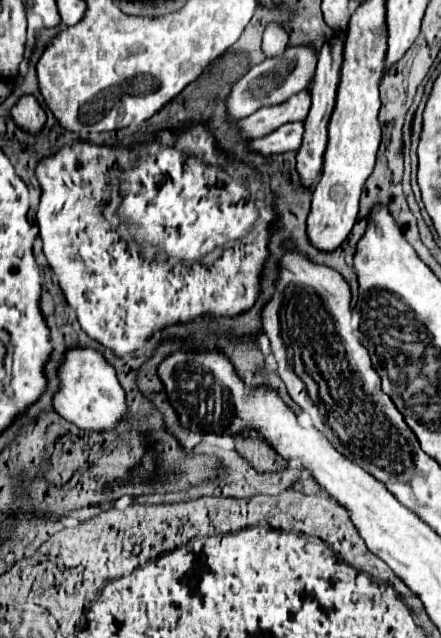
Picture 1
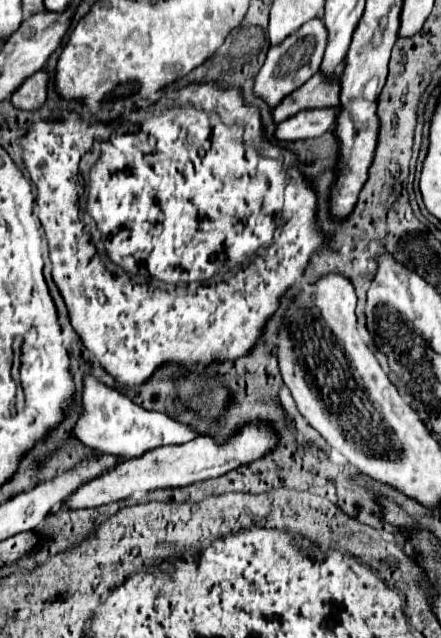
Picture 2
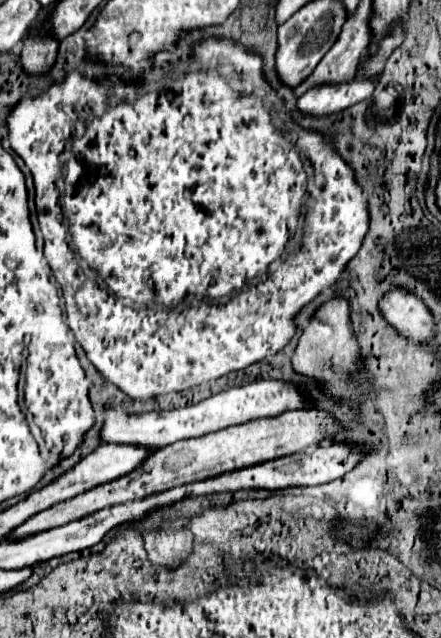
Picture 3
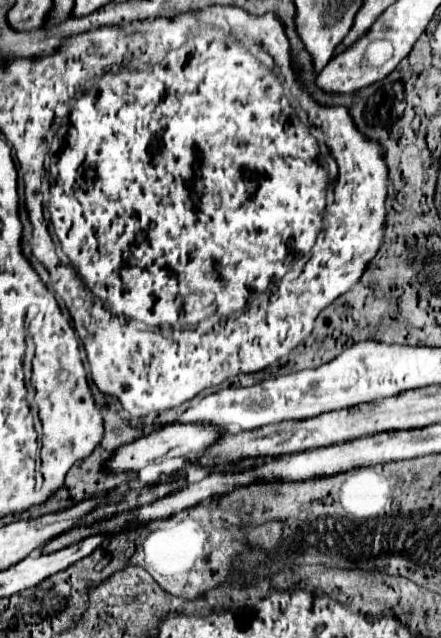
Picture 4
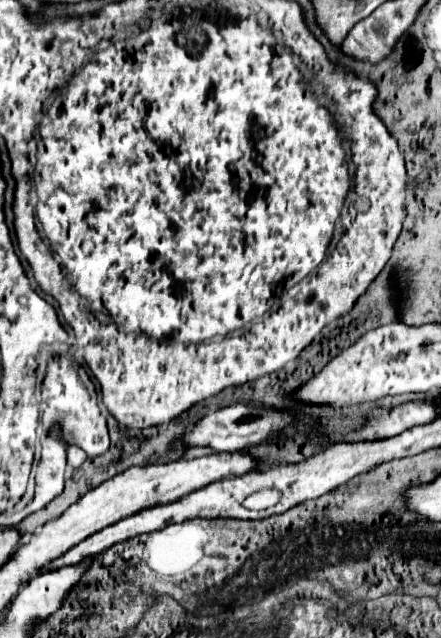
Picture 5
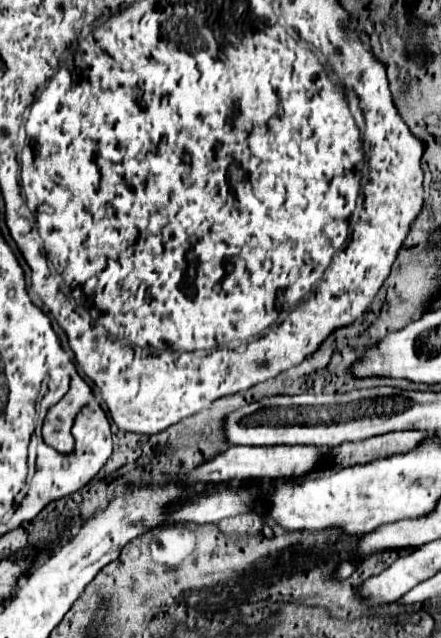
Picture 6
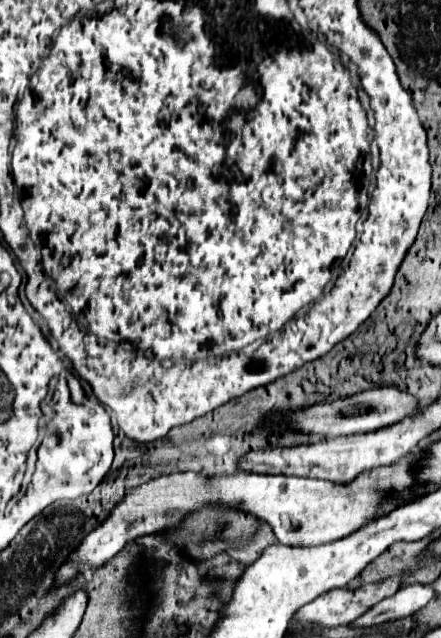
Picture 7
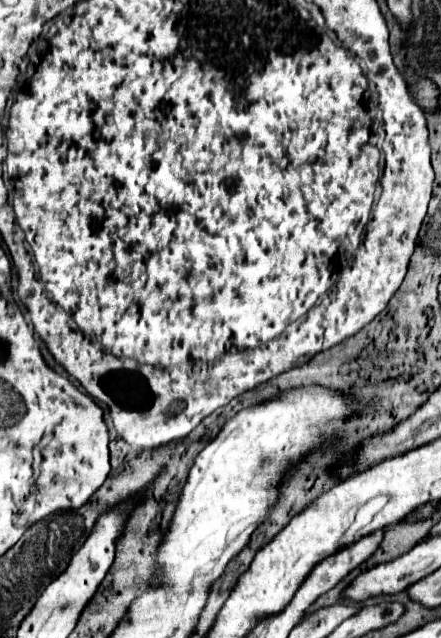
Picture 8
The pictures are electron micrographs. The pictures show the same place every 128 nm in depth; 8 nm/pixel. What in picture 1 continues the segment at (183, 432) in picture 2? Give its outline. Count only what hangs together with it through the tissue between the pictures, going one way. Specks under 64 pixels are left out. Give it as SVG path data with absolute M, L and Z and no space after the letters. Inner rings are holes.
M72 346L64 352L64 360L58 366L58 380L60 386L54 394L54 408L56 412L74 422L80 430L112 430L118 420L124 416L124 390L116 380L116 372L108 360L92 348Z

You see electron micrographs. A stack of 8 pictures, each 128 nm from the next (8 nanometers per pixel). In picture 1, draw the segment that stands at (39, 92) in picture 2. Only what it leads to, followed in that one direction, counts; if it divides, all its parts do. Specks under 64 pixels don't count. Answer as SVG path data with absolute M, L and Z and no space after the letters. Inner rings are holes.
M22 96L12 108L12 118L20 130L26 130L30 134L40 132L46 122L46 114L34 96Z

